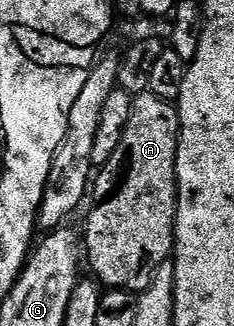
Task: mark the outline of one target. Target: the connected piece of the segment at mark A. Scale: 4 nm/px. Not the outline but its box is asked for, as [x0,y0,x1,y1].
[85,91,179,290]

